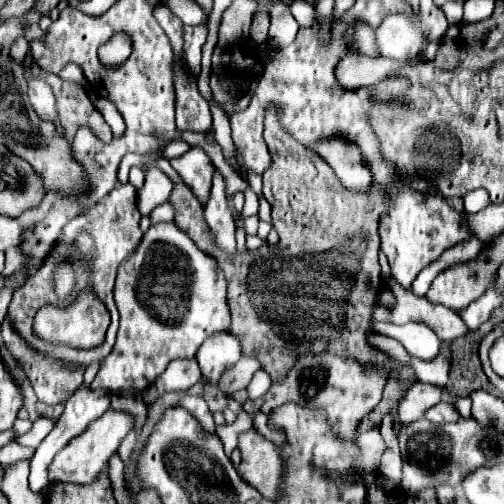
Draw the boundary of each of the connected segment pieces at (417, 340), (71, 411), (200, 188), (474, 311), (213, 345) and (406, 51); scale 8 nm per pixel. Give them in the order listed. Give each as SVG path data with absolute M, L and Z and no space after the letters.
M377 321L377 331L397 339L407 349L407 353L417 359L433 359L439 351L439 337L425 323L393 325Z
M79 385L71 397L67 399L65 403L65 411L63 415L55 421L55 427L51 429L51 433L41 441L41 445L37 447L35 455L33 455L33 461L31 461L31 473L29 473L29 487L31 491L35 493L41 493L45 485L49 485L47 481L47 467L51 463L51 459L55 457L55 453L65 447L69 443L69 439L73 439L75 435L81 435L89 423L93 423L95 419L99 419L99 415L103 415L107 409L109 409L109 403L111 403L111 393L107 391L93 391L91 387L87 385Z
M195 145L185 155L171 159L171 167L179 173L183 183L189 185L193 195L205 207L209 193L211 193L213 177L213 165L211 165L207 153Z
M491 283L483 297L479 297L475 303L471 303L471 307L465 307L463 311L459 311L459 317L465 321L465 325L469 329L477 329L483 321L489 319L491 311L495 307L499 307L501 301L503 301L503 295L497 295L495 293L495 283Z
M227 329L207 337L197 351L201 375L213 387L219 387L219 379L223 377L223 371L227 367L233 367L241 357L243 357L241 339Z
M419 9L413 13L393 13L387 15L381 27L375 29L377 47L383 57L407 59L421 55L421 49L429 45L427 35L421 31Z

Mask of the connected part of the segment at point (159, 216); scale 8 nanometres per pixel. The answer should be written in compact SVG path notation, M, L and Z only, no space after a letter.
M163 203L157 209L153 209L153 213L149 215L151 223L159 223L159 221L173 221L173 207L171 203Z

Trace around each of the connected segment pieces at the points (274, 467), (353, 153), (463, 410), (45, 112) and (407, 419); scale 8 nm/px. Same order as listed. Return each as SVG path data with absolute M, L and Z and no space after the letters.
M249 429L239 435L239 451L243 457L239 475L265 499L279 501L283 481L283 459L279 447L265 439L257 429Z
M331 137L327 143L315 145L315 153L319 153L333 167L339 181L357 193L367 193L373 181L366 161L357 145L342 137Z
M451 397L449 401L455 405L455 408L457 409L457 411L459 411L461 417L471 417L471 399L469 397L456 398L455 403L454 397Z
M27 75L27 83L29 83L29 99L39 119L47 119L49 123L55 123L55 127L59 127L59 115L51 87L43 79L37 79L33 75Z
M413 383L411 389L407 391L407 395L401 399L399 403L399 419L401 423L409 425L417 419L421 419L431 407L435 407L441 399L443 399L445 387L439 385L431 385L431 383Z

